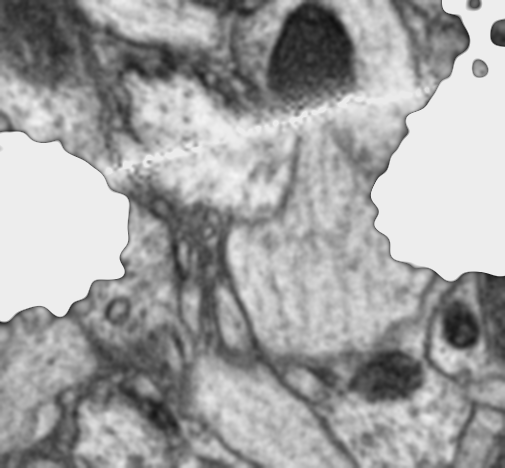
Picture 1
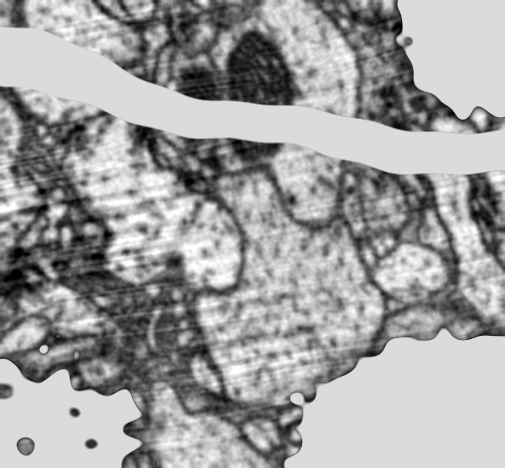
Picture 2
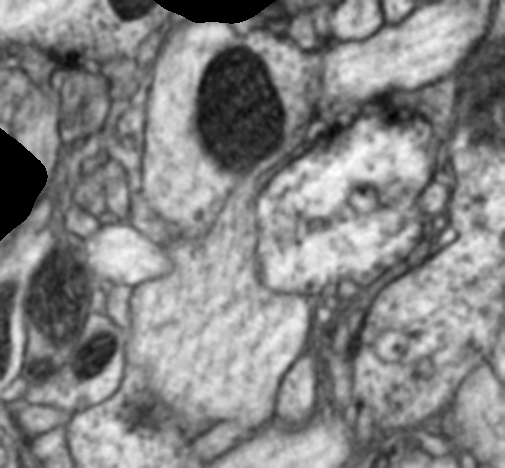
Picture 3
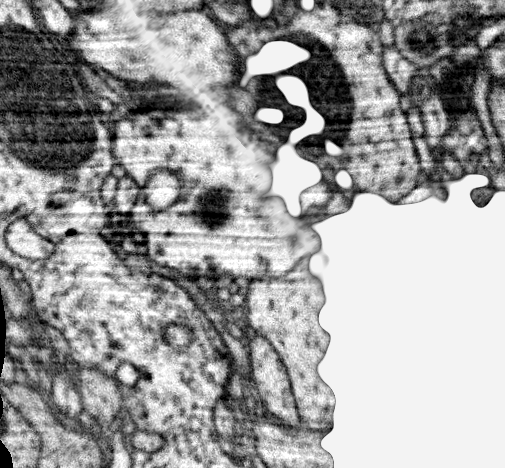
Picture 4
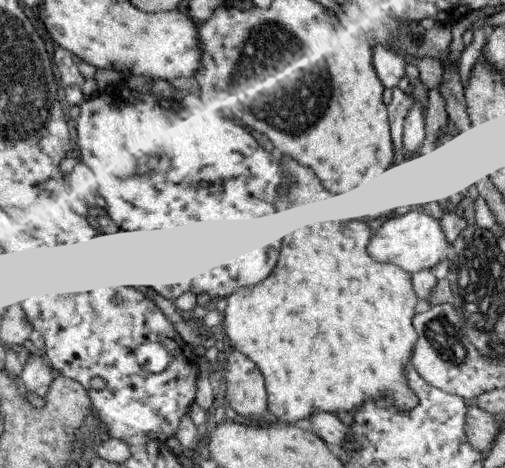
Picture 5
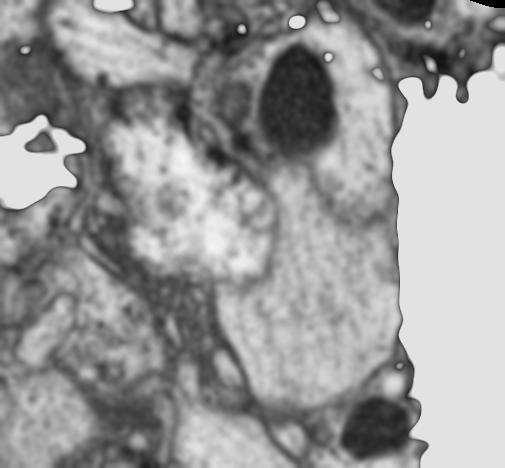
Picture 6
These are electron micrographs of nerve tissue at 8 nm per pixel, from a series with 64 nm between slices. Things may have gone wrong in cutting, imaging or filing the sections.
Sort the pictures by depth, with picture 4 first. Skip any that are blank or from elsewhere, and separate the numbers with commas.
4, 5, 3, 1, 6, 2

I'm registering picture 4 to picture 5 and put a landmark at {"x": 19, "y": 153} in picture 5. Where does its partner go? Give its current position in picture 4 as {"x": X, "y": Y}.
{"x": 65, "y": 177}

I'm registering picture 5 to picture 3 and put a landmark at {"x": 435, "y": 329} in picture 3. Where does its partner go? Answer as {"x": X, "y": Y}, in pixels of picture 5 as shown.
{"x": 110, "y": 345}

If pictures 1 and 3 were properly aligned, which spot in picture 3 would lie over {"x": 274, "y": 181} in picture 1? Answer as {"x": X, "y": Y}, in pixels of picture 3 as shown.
{"x": 274, "y": 250}

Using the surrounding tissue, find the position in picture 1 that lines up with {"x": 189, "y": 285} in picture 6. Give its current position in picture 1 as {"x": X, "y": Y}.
{"x": 210, "y": 211}

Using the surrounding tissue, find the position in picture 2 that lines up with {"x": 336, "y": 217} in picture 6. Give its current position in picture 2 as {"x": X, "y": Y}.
{"x": 299, "y": 233}

